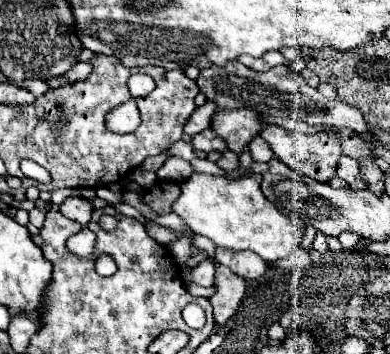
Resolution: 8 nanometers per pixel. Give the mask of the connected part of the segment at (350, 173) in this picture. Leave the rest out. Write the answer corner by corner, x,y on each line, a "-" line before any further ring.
342,156
342,158
340,158
340,164
338,164
336,174
338,174
340,178
344,178
344,180
350,184
350,188
354,188
354,190
368,188
368,184
362,180
360,164
358,164
358,160
354,160
354,158

